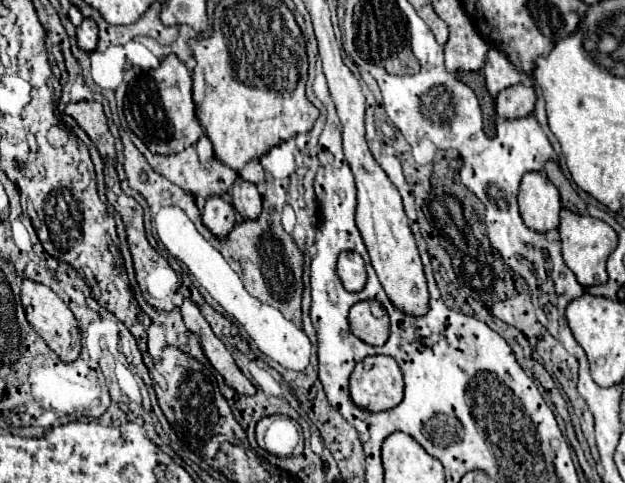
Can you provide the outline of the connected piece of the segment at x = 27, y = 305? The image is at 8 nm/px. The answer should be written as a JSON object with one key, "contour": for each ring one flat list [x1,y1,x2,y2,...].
{"contour":[[23,280,21,284,21,302,27,314,27,320,31,322,33,330,45,340,45,344,65,362,71,364,77,360,79,350,81,350,81,334,79,334,79,326,77,320,73,316,73,312,69,310,69,306,47,286,33,282,33,280]]}

